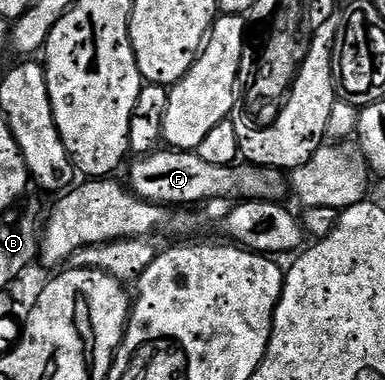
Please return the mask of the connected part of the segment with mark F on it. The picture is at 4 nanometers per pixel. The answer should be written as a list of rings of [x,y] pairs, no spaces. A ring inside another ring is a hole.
[[[156,150],[147,156],[132,159],[129,187],[136,196],[151,204],[203,204],[206,200],[273,200],[286,201],[289,196],[289,176],[281,168],[262,168],[260,164],[236,162],[213,166],[199,156],[198,151]]]

